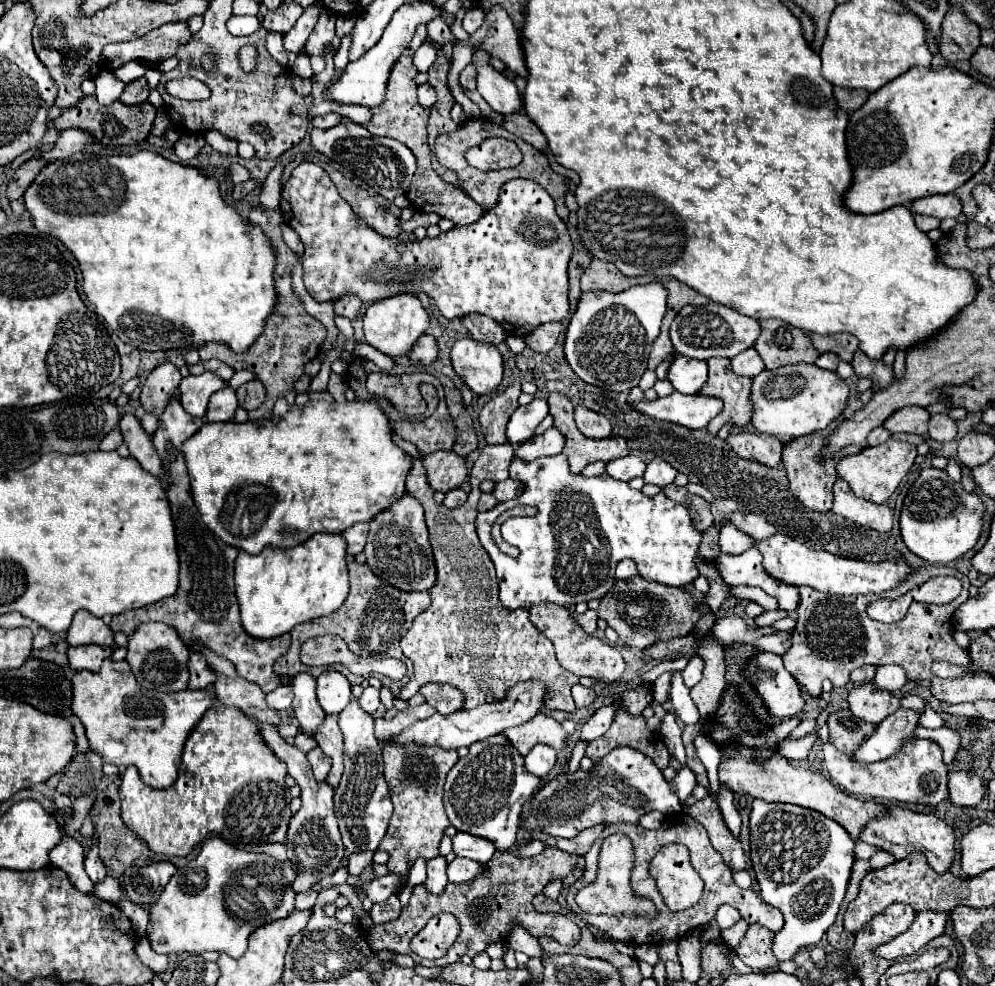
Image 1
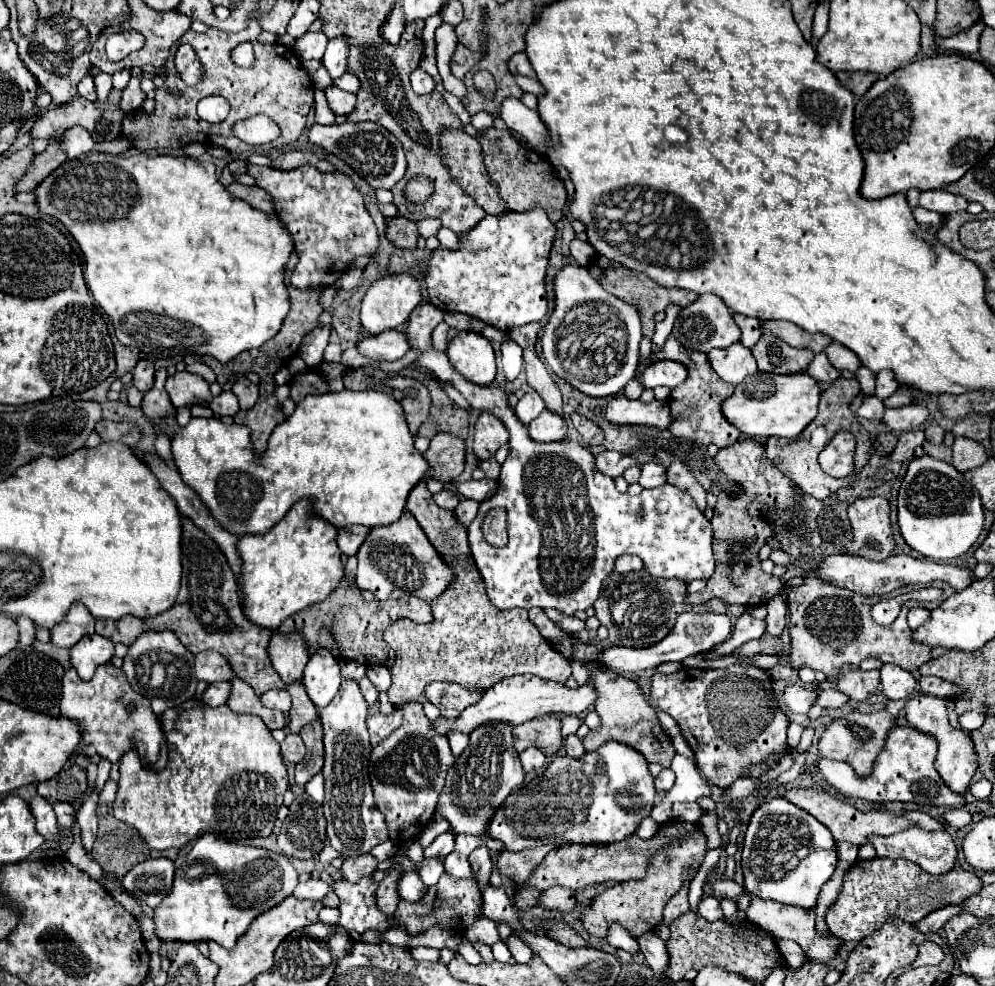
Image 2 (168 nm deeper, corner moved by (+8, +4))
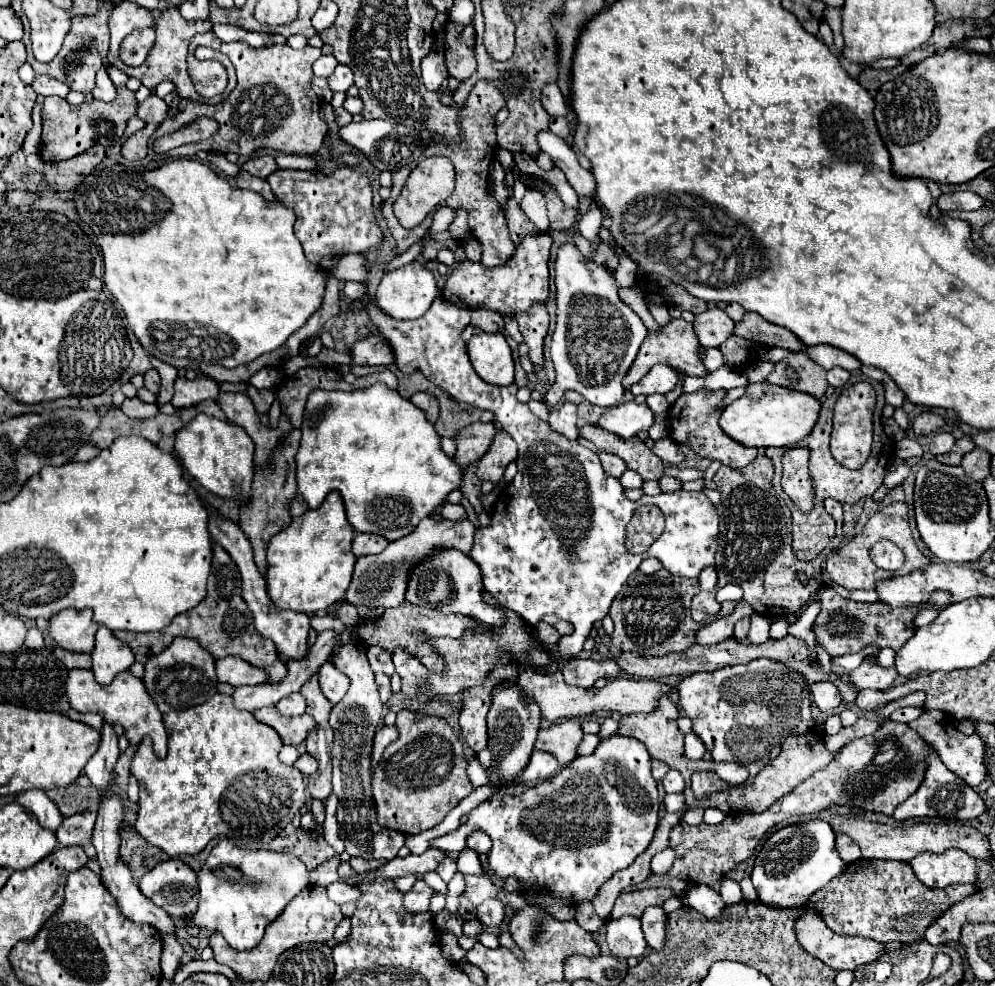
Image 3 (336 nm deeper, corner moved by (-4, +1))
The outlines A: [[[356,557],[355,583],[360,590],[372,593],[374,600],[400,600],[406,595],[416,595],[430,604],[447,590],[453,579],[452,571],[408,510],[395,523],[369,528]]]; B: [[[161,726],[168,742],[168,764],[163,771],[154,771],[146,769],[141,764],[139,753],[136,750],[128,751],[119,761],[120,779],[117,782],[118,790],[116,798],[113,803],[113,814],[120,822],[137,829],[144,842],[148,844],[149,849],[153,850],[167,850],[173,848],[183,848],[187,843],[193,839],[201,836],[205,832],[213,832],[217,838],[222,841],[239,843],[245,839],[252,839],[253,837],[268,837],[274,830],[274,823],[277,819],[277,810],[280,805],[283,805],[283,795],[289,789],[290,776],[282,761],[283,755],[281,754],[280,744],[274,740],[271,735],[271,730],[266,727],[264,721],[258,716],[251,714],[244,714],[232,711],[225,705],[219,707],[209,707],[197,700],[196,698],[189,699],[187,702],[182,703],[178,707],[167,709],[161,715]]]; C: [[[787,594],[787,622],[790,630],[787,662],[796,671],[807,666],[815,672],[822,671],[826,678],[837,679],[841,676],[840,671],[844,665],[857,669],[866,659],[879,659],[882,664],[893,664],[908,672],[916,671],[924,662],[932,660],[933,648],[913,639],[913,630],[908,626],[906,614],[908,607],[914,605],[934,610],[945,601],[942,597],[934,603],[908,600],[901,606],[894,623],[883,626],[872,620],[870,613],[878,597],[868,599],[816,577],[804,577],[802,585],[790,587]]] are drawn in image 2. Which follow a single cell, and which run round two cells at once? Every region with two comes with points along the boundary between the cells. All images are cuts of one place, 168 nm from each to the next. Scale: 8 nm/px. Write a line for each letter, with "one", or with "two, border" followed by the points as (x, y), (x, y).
A: one
B: one
C: one

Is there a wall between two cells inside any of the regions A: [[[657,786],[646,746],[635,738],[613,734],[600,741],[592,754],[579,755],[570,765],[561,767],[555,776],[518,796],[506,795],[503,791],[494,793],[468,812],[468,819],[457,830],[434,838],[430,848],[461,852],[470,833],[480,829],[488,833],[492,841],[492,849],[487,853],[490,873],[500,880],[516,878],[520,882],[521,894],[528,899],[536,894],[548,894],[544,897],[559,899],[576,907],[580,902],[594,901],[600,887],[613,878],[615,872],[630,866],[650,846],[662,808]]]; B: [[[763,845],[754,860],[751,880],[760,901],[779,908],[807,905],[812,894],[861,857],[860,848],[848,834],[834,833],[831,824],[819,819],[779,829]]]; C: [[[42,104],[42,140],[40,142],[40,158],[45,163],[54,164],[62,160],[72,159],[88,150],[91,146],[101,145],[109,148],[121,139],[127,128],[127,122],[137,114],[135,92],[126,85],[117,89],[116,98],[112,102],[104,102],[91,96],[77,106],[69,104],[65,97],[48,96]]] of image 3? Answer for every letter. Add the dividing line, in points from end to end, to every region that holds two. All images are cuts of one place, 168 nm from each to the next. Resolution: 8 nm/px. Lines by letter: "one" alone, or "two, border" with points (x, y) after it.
A: one
B: two, border (835, 833), (835, 850), (846, 865)
C: one

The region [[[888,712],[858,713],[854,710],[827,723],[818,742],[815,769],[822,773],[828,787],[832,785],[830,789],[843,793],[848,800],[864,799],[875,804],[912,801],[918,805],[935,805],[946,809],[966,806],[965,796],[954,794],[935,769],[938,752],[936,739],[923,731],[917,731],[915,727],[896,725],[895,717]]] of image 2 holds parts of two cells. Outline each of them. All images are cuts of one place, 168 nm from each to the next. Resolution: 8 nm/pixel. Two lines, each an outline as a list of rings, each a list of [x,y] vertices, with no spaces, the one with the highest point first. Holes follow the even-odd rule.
[[[854,710],[844,715],[844,717],[829,721],[820,735],[818,756],[844,761],[852,766],[857,775],[869,775],[876,756],[883,749],[887,732],[896,725],[895,717],[888,712],[882,710],[874,713],[858,713]]]
[[[895,725],[887,732],[883,749],[876,756],[869,775],[857,775],[849,763],[822,756],[818,756],[815,769],[822,773],[828,787],[832,785],[830,789],[843,793],[848,800],[864,799],[875,804],[912,801],[918,805],[946,809],[966,806],[965,796],[954,794],[937,773],[934,766],[937,752],[937,741],[930,734],[917,731],[912,726]]]

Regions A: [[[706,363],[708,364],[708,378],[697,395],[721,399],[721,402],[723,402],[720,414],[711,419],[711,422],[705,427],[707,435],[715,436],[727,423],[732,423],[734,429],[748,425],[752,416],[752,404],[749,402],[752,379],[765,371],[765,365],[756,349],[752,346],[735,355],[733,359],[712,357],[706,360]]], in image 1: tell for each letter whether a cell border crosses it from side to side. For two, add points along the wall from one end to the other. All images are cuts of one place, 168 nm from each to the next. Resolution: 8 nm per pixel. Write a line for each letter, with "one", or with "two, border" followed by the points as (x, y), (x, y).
A: two, border (729, 359), (730, 367), (737, 374), (751, 379)

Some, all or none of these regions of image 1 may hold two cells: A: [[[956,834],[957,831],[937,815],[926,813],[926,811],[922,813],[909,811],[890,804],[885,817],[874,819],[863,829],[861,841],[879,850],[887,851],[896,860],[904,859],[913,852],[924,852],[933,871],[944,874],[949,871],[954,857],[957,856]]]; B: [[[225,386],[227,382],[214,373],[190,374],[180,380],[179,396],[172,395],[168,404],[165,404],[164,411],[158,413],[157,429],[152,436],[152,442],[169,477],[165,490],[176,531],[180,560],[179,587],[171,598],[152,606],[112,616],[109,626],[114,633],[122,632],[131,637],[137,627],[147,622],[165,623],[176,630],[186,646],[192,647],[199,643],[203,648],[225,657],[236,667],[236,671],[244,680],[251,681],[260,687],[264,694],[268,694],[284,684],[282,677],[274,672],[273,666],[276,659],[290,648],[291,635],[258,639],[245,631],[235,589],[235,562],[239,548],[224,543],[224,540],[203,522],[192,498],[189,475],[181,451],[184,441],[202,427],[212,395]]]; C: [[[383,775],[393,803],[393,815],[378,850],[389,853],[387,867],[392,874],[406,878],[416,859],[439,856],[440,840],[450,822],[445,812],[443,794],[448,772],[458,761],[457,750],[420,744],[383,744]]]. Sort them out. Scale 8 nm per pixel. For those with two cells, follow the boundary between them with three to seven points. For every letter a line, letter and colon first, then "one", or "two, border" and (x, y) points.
A: one
B: two, border (179, 396), (179, 402), (187, 412), (194, 416), (200, 416), (203, 419)
C: one

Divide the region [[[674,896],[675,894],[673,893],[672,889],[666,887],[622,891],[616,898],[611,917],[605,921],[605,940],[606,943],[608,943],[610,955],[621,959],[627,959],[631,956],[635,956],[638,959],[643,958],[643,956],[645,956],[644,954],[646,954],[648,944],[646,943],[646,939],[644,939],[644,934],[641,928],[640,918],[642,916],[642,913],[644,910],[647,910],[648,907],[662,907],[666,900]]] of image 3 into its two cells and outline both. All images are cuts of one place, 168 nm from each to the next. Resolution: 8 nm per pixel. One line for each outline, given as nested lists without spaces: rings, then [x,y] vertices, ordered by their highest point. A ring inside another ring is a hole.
[[[644,888],[644,890],[622,891],[616,898],[611,918],[620,918],[621,915],[630,915],[641,918],[648,907],[660,906],[670,897],[674,897],[670,888]]]
[[[621,915],[616,919],[609,917],[605,923],[605,940],[610,955],[621,959],[631,956],[641,959],[645,956],[648,944],[644,939],[640,918]]]

